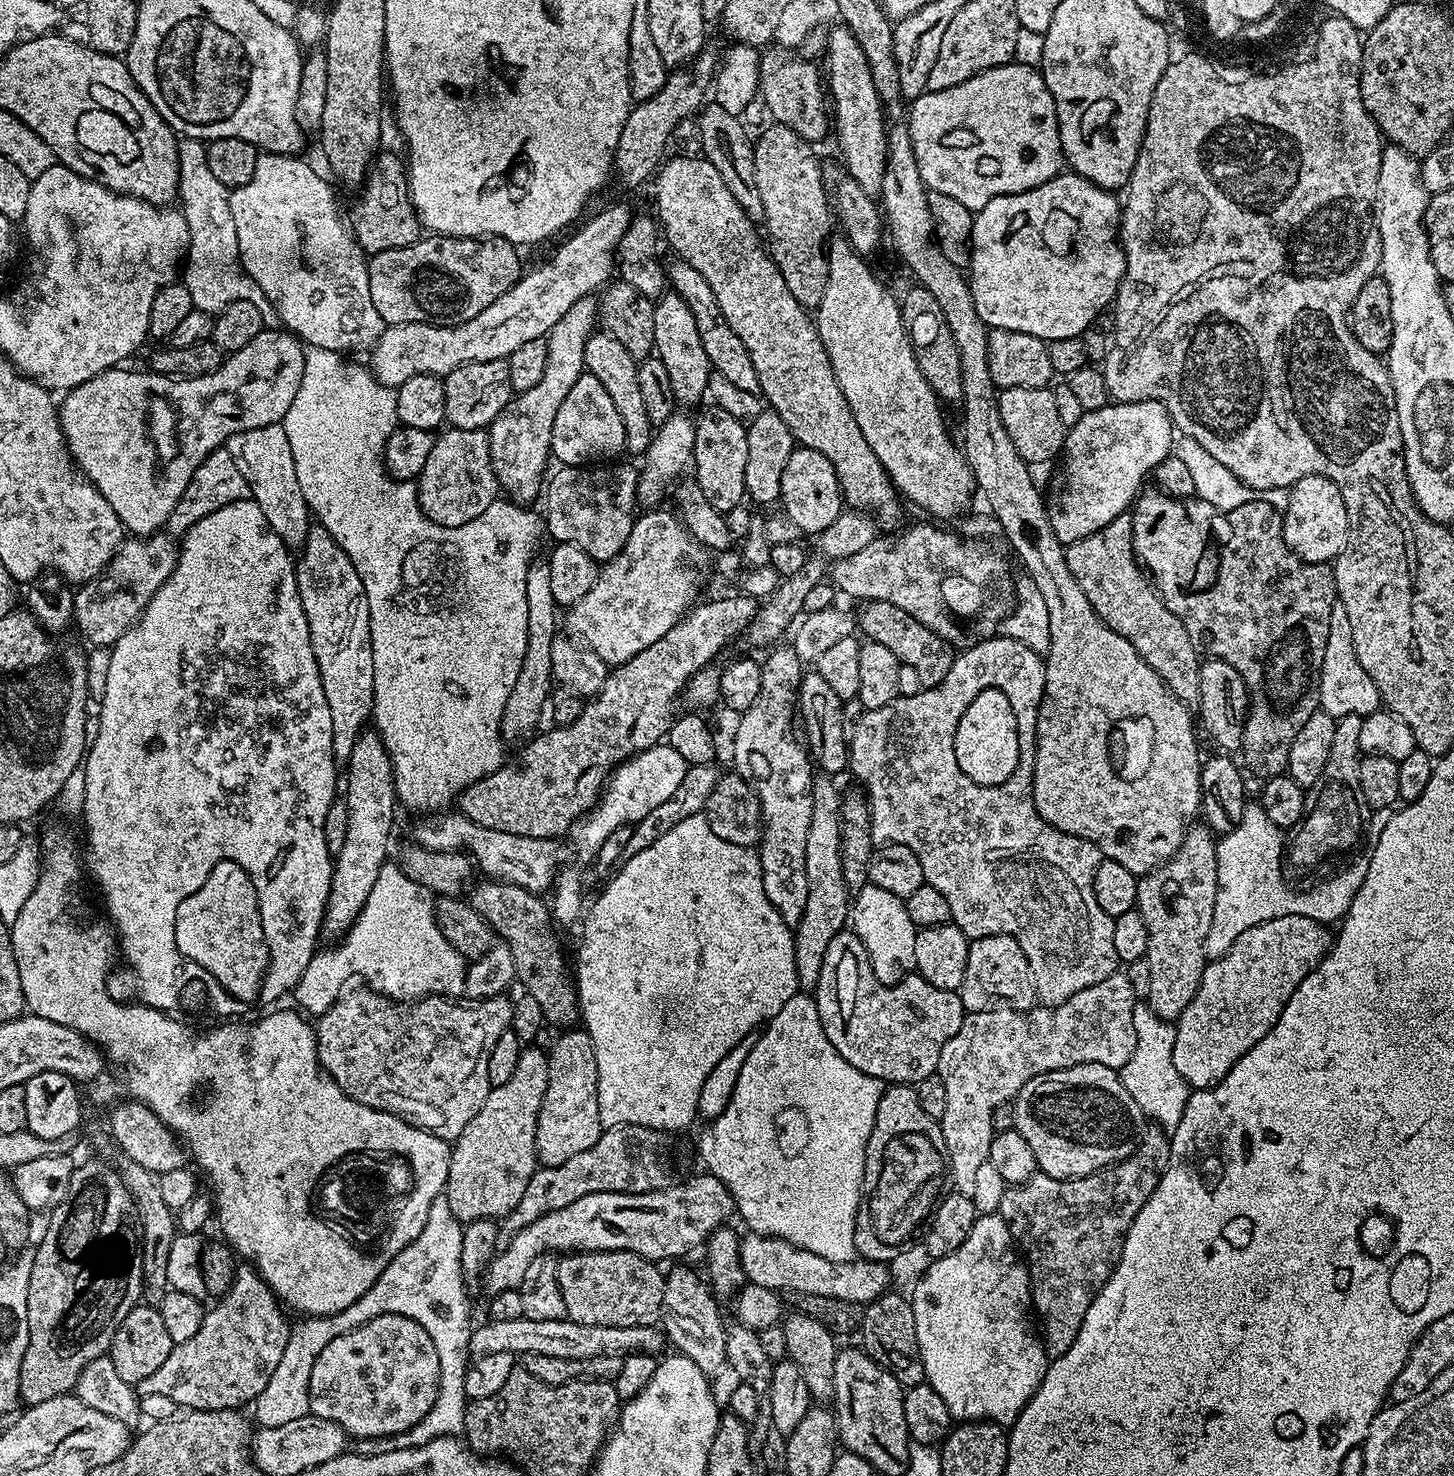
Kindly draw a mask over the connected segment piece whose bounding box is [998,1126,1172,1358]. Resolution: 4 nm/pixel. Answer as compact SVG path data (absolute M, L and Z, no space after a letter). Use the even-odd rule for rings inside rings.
M1152 1126L1141 1135L1140 1143L1132 1155L1094 1174L1073 1180L1059 1180L1037 1174L1025 1184L1005 1187L998 1214L1006 1222L1013 1241L1027 1263L1028 1277L1032 1280L1034 1316L1042 1333L1044 1351L1049 1357L1066 1354L1066 1350L1074 1346L1078 1330L1082 1330L1086 1310L1090 1310L1094 1298L1112 1276L1116 1263L1120 1261L1126 1234L1134 1218L1138 1218L1138 1210L1146 1206L1150 1194L1154 1194L1158 1182L1164 1177L1171 1157L1172 1141L1169 1133Z

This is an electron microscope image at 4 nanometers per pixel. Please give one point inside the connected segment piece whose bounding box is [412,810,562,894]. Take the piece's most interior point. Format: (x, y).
(532, 863)

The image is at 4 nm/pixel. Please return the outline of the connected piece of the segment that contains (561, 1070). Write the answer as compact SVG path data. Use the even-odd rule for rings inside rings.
M564 1030L547 1049L550 1066L550 1082L546 1086L546 1098L538 1110L538 1134L536 1135L536 1159L543 1167L562 1166L562 1162L574 1158L582 1150L590 1150L598 1142L602 1131L598 1114L598 1063L595 1062L594 1042L583 1030Z

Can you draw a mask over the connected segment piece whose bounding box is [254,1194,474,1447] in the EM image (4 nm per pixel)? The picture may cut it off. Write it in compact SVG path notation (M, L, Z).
M441 1194L432 1200L430 1214L446 1214L446 1230L444 1230L442 1222L432 1220L430 1226L426 1226L428 1232L422 1234L422 1238L418 1238L418 1242L414 1242L414 1246L410 1246L410 1250L406 1250L406 1254L399 1252L388 1263L386 1270L382 1270L378 1282L374 1282L374 1286L370 1286L370 1290L366 1290L366 1294L362 1294L362 1298L358 1298L358 1302L346 1306L346 1310L335 1312L329 1316L309 1316L301 1319L301 1324L297 1328L295 1325L289 1331L286 1350L282 1350L282 1359L278 1361L278 1367L275 1368L274 1374L270 1374L270 1382L266 1382L266 1390L262 1390L262 1394L258 1394L254 1401L257 1420L255 1423L260 1428L277 1428L285 1425L286 1422L295 1422L298 1418L309 1415L310 1370L314 1370L314 1362L318 1362L318 1354L322 1354L322 1350L326 1350L326 1346L330 1346L330 1342L334 1342L334 1338L370 1322L382 1314L398 1314L418 1322L418 1326L422 1326L422 1330L426 1330L426 1334L430 1334L430 1342L434 1342L434 1350L438 1350L438 1366L440 1367L439 1390L438 1397L435 1398L435 1405L431 1407L430 1413L426 1414L426 1418L422 1422L405 1433L405 1445L407 1447L425 1445L426 1442L438 1439L438 1437L459 1437L463 1433L465 1410L470 1403L465 1394L466 1374L470 1363L468 1343L474 1327L474 1321L468 1317L468 1298L464 1290L466 1281L462 1274L462 1234L464 1229L460 1221L454 1218L448 1205L447 1195Z

